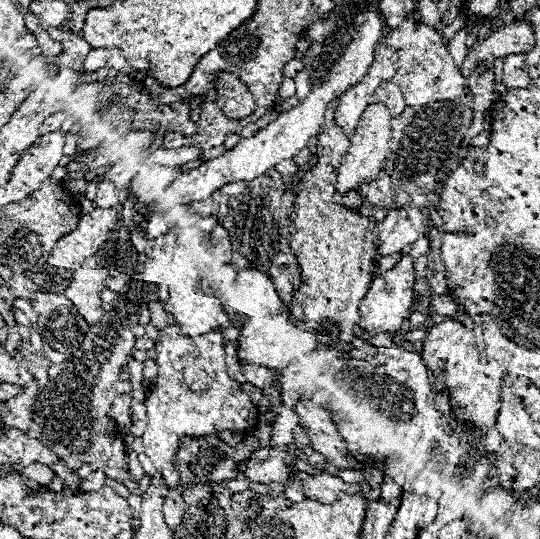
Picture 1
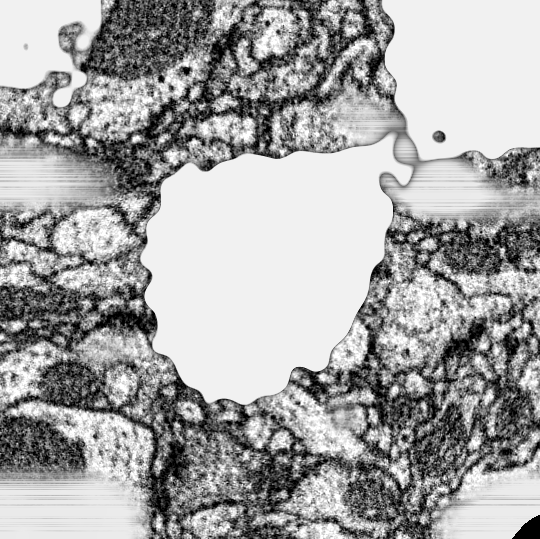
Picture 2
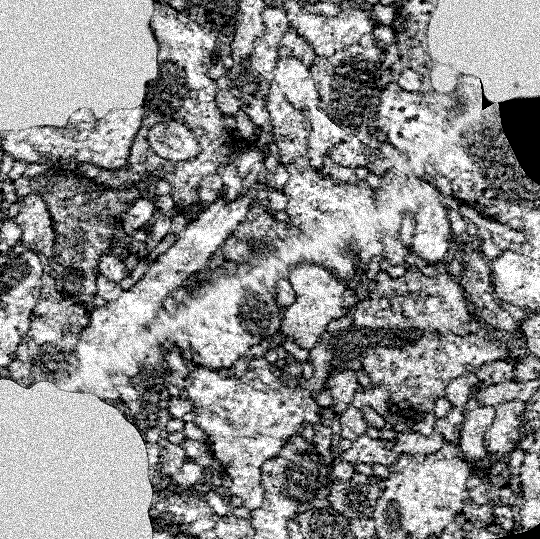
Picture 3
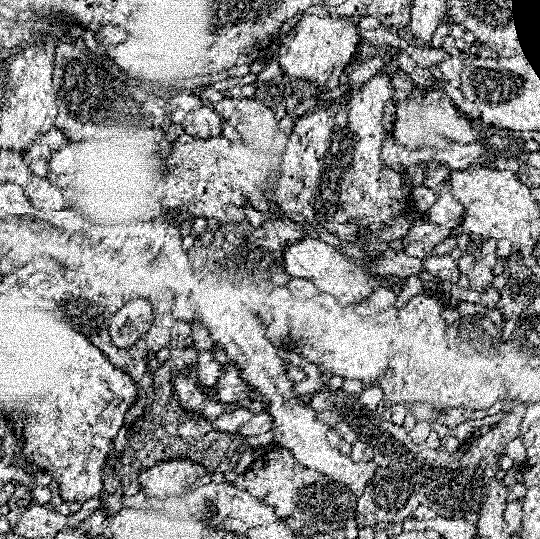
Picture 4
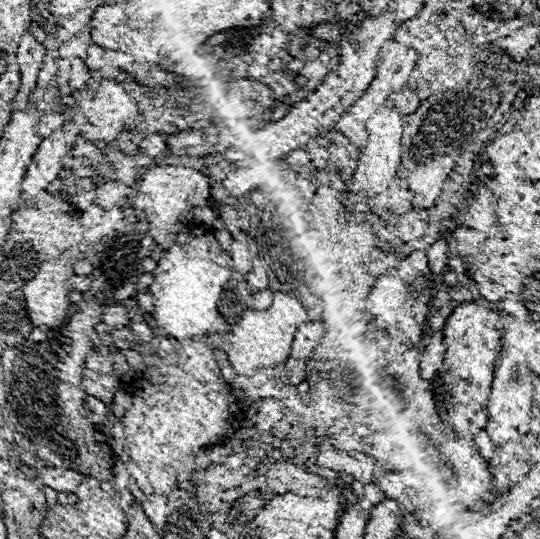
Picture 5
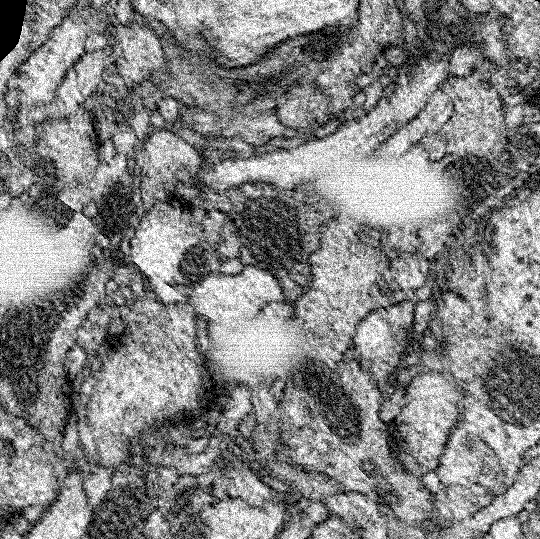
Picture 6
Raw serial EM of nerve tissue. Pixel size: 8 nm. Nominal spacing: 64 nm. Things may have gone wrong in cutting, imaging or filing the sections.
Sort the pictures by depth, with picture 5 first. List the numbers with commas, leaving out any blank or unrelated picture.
5, 6, 1, 4, 3, 2

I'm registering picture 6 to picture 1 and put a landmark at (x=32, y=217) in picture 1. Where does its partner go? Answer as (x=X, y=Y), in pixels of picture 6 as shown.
(x=58, y=146)

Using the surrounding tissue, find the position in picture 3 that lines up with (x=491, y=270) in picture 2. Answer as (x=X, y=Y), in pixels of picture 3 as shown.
(x=288, y=493)

